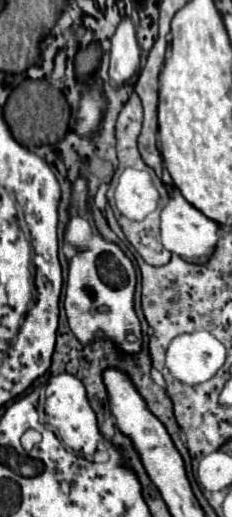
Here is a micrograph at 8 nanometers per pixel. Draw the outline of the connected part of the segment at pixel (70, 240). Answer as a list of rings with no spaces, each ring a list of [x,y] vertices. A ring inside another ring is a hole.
[[[72,215],[64,241],[74,247],[74,257],[70,259],[68,269],[68,283],[66,283],[66,299],[64,309],[68,315],[68,323],[72,333],[78,337],[80,343],[90,345],[98,333],[102,333],[106,339],[112,339],[116,349],[124,353],[124,357],[134,357],[142,349],[142,331],[140,321],[134,311],[134,287],[136,287],[136,271],[132,261],[124,255],[124,251],[112,243],[106,241],[98,229],[90,223],[86,215]],[[132,329],[138,341],[128,343],[126,331]]]

